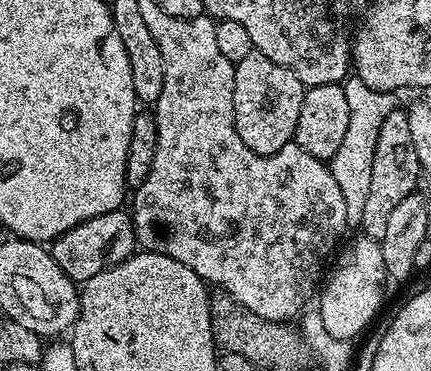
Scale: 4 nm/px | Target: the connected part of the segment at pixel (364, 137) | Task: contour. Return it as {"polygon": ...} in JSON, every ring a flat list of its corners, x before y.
{"polygon":[[349,77,342,84,346,101,350,108,350,126,342,146,330,160,332,175,342,189,342,201,346,201,346,217,349,228,359,228,362,209,366,206,366,192,370,189,370,165,374,161,374,145,378,145,378,129,382,121,394,110,393,96,387,91,375,91,367,87,361,79]]}

